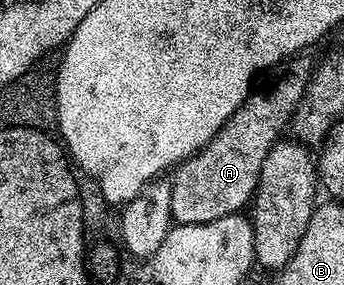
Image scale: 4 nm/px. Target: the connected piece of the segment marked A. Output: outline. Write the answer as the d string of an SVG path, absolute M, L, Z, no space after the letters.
M299 54L284 60L265 73L262 88L260 84L251 91L250 97L240 105L236 114L232 114L232 118L226 120L226 125L215 134L212 142L178 165L178 177L173 177L171 190L174 224L207 224L216 218L241 213L253 201L264 158L268 158L268 150L272 150L275 142L287 131L296 106L300 106L300 100L310 85L316 64L306 56L309 55Z

